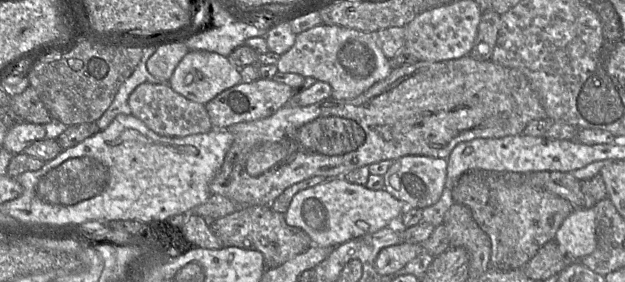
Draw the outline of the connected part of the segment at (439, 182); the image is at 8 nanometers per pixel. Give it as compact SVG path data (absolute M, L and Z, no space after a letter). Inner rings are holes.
M405 156L394 161L383 178L384 189L406 208L424 209L435 204L447 187L447 159Z

